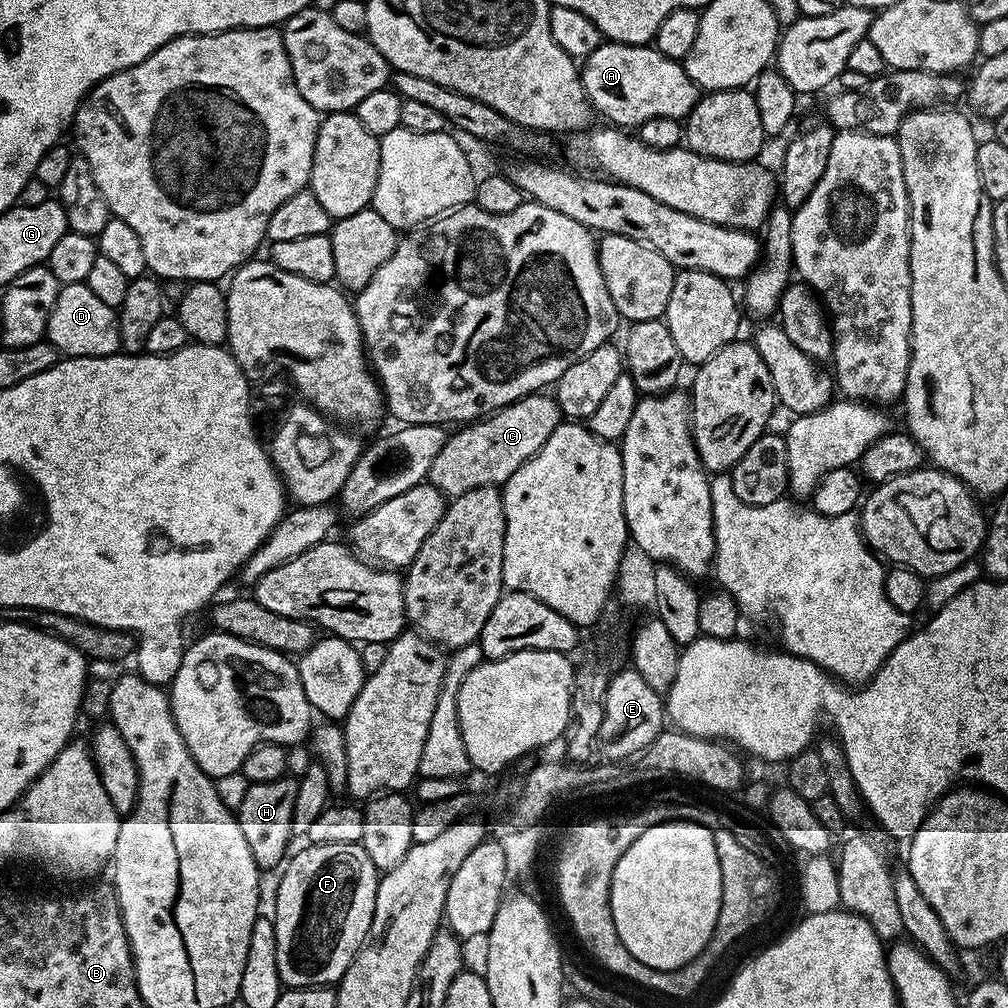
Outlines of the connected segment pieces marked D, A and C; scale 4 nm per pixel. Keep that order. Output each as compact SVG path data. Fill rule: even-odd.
M87 283L63 285L54 302L54 310L50 310L46 339L49 344L56 347L57 353L69 356L115 356L121 351L118 322L116 321L117 309L106 306L94 295Z
M601 43L594 54L583 57L580 81L593 109L599 115L601 112L608 119L605 121L609 125L619 126L624 130L639 129L640 124L650 118L674 118L683 121L702 95L701 89L687 76L687 70L681 61L666 58L666 54L662 54L655 46L646 44Z
M529 394L520 400L515 400L512 404L507 404L504 408L497 408L495 412L477 419L475 423L468 422L456 433L449 435L445 439L442 450L438 450L438 458L430 462L427 483L440 489L445 497L455 498L466 494L466 490L474 490L482 486L494 484L503 486L508 479L532 457L538 449L554 434L554 430L562 422L562 413L555 399L548 394Z

